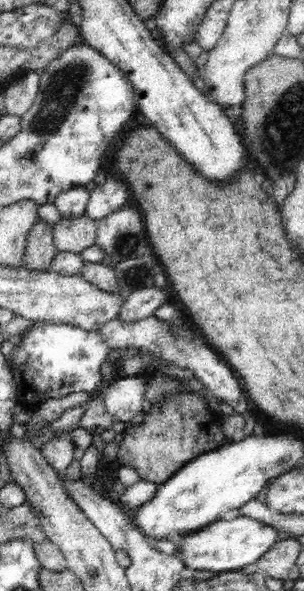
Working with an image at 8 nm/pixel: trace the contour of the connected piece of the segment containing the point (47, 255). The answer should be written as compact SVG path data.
M38 218L27 234L24 266L29 270L50 270L51 262L58 253L53 240L53 224Z

